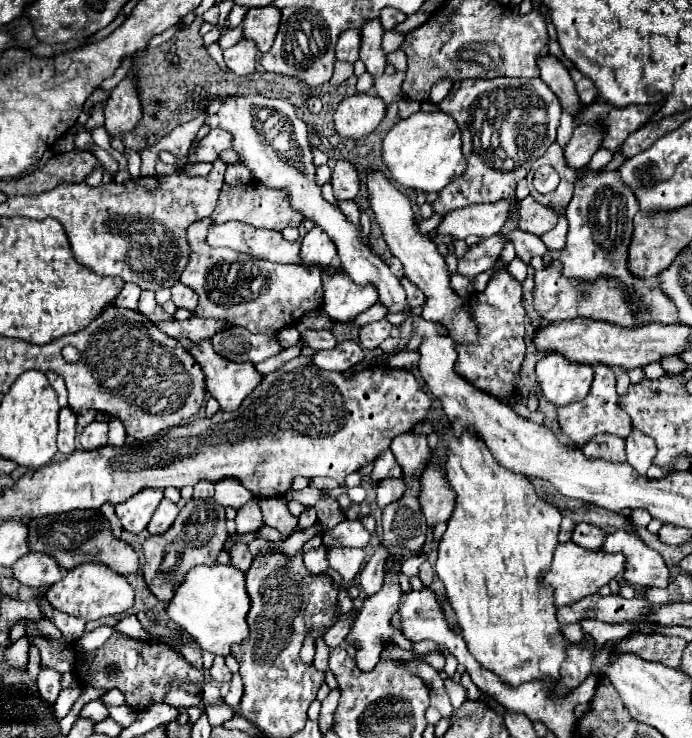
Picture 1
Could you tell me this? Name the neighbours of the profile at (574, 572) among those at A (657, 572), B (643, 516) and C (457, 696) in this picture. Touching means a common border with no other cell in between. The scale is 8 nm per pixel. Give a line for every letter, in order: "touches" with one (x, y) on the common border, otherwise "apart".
A: touches (618, 552)
B: apart
C: apart

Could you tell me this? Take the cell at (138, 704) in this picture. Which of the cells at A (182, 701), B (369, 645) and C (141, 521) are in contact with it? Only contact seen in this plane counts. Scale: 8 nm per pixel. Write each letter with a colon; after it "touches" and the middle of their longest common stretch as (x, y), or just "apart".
A: touches (181, 689)
B: apart
C: apart

